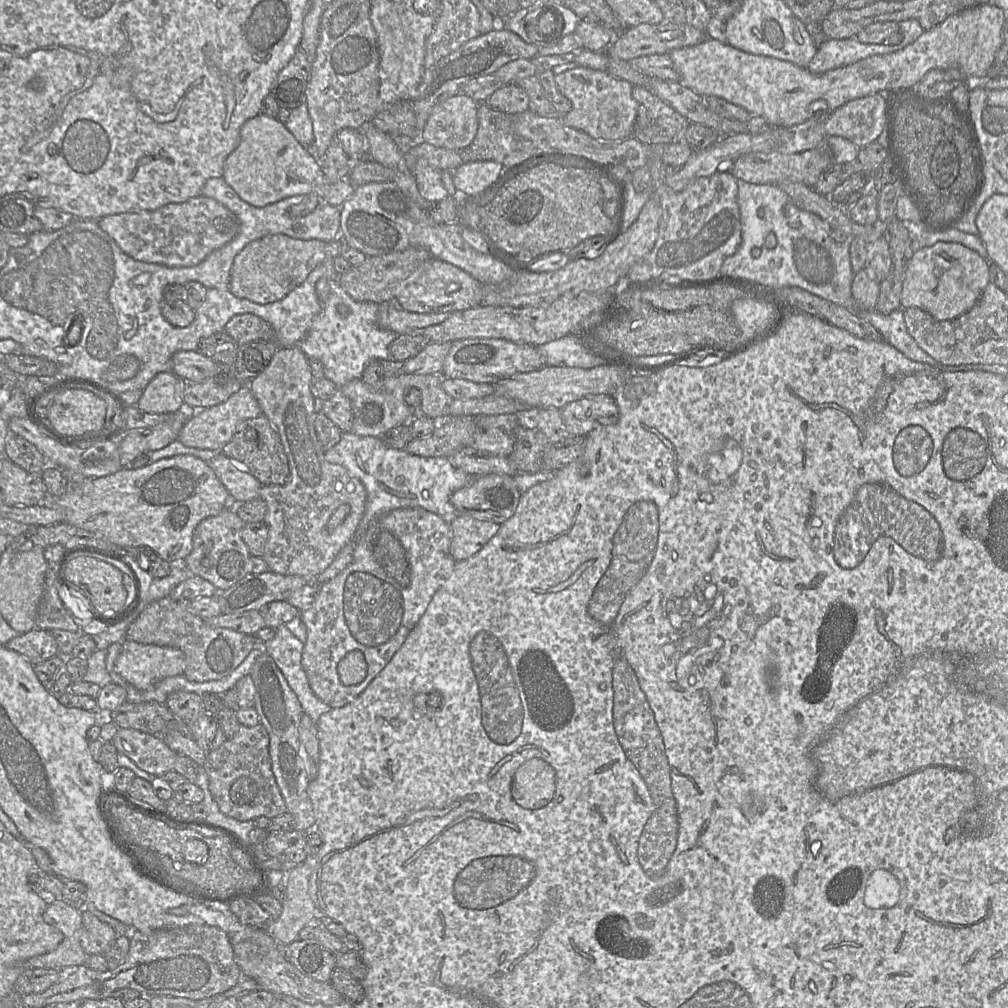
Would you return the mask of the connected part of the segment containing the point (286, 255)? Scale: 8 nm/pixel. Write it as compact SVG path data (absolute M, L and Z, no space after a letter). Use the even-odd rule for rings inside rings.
M275 234L248 243L234 258L228 290L239 298L268 304L284 298L327 257L341 255L343 241L300 240Z

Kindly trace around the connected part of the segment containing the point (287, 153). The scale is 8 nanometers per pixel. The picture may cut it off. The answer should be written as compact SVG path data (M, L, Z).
M262 113L247 120L241 127L239 145L226 158L222 177L243 201L255 207L264 207L290 196L309 193L316 193L323 202L340 207L355 191L355 186L348 180L329 182L312 153L295 139L285 124Z

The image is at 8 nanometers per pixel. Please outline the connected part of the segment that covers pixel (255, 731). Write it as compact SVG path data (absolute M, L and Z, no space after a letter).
M262 724L254 727L240 725L232 739L207 753L203 766L208 775L211 795L226 816L238 821L249 821L260 816L273 819L287 812L271 769L269 735Z

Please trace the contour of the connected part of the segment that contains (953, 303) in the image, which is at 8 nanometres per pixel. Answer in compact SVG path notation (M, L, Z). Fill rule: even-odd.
M940 241L917 249L904 273L901 308L917 307L940 321L965 314L978 303L990 282L989 263L960 243Z

